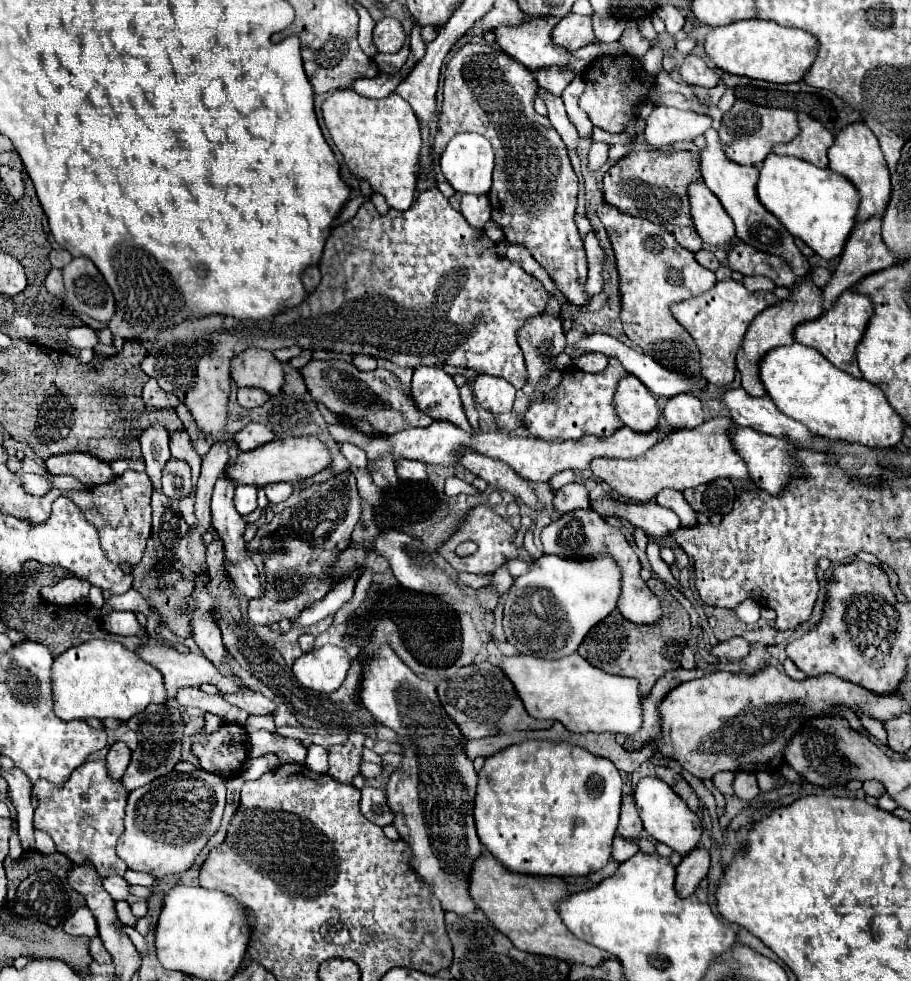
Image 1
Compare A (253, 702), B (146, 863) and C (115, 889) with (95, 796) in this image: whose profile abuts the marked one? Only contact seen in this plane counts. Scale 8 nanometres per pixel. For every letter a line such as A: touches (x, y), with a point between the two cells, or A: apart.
A: apart
B: touches (121, 834)
C: touches (112, 875)

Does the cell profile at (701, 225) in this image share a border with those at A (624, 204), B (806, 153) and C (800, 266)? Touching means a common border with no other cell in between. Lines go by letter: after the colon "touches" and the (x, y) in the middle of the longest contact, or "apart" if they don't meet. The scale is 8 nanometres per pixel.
A: touches (690, 213)
B: apart
C: touches (721, 205)

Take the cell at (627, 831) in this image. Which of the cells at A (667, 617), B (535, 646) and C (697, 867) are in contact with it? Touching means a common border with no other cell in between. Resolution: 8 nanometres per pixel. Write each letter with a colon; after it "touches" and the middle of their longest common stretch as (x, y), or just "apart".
A: apart
B: apart
C: apart

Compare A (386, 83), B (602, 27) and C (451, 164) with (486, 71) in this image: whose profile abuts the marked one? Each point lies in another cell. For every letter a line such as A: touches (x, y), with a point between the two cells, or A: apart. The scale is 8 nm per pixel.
A: apart
B: apart
C: touches (489, 143)

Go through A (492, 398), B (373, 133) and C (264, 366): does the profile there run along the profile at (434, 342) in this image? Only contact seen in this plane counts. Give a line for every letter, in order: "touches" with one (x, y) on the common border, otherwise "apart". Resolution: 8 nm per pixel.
A: touches (499, 377)
B: touches (403, 210)
C: touches (240, 353)

